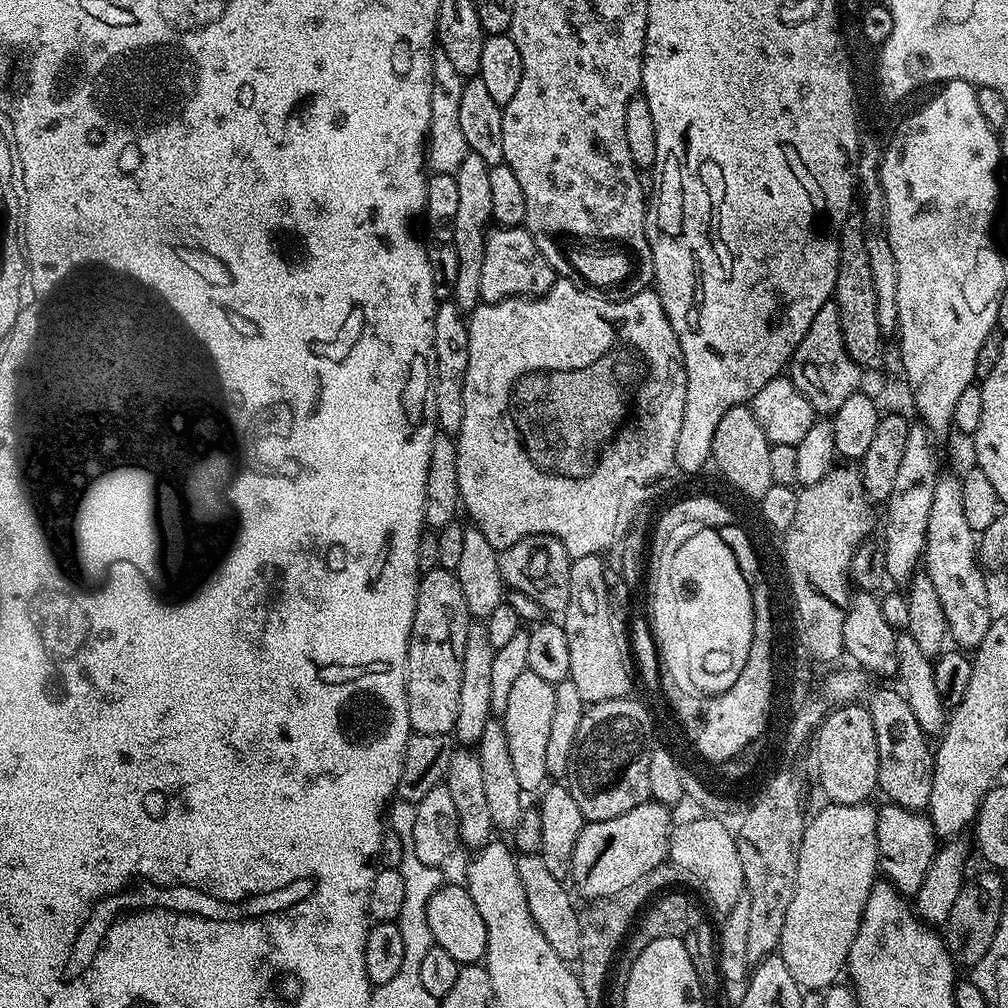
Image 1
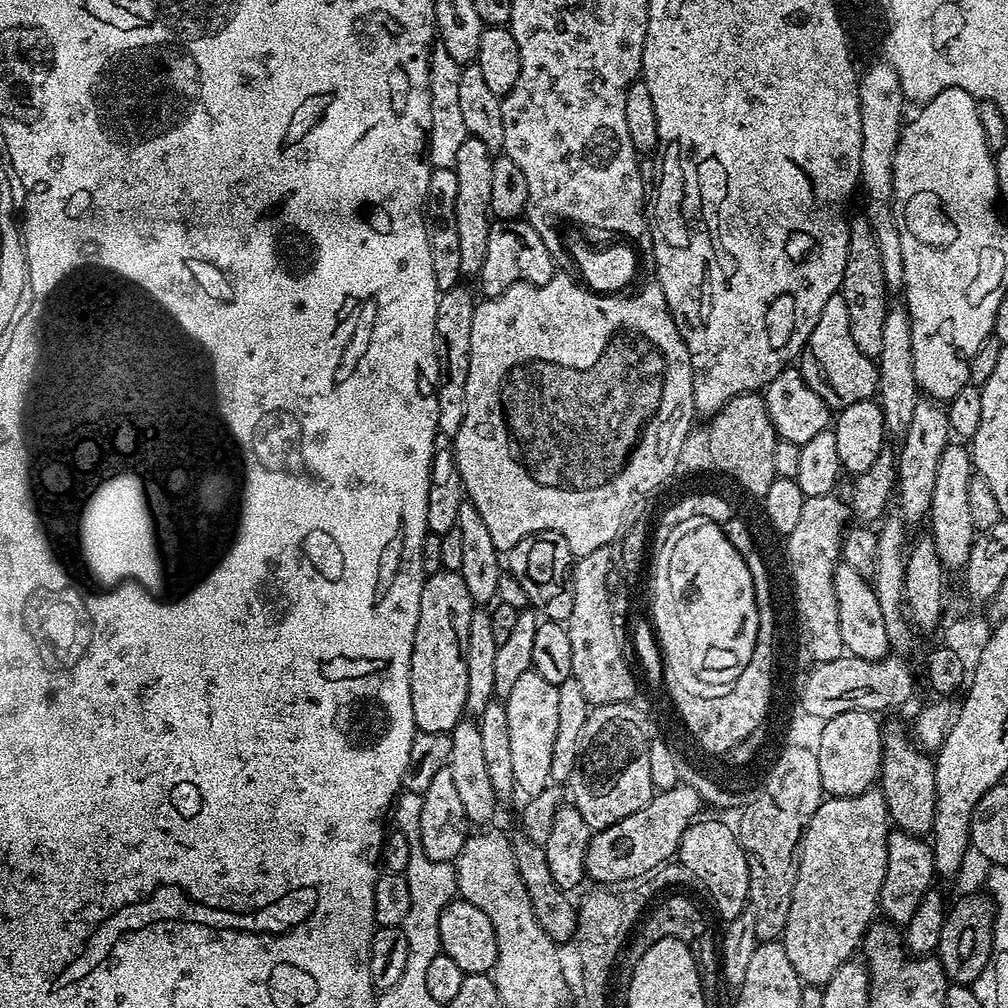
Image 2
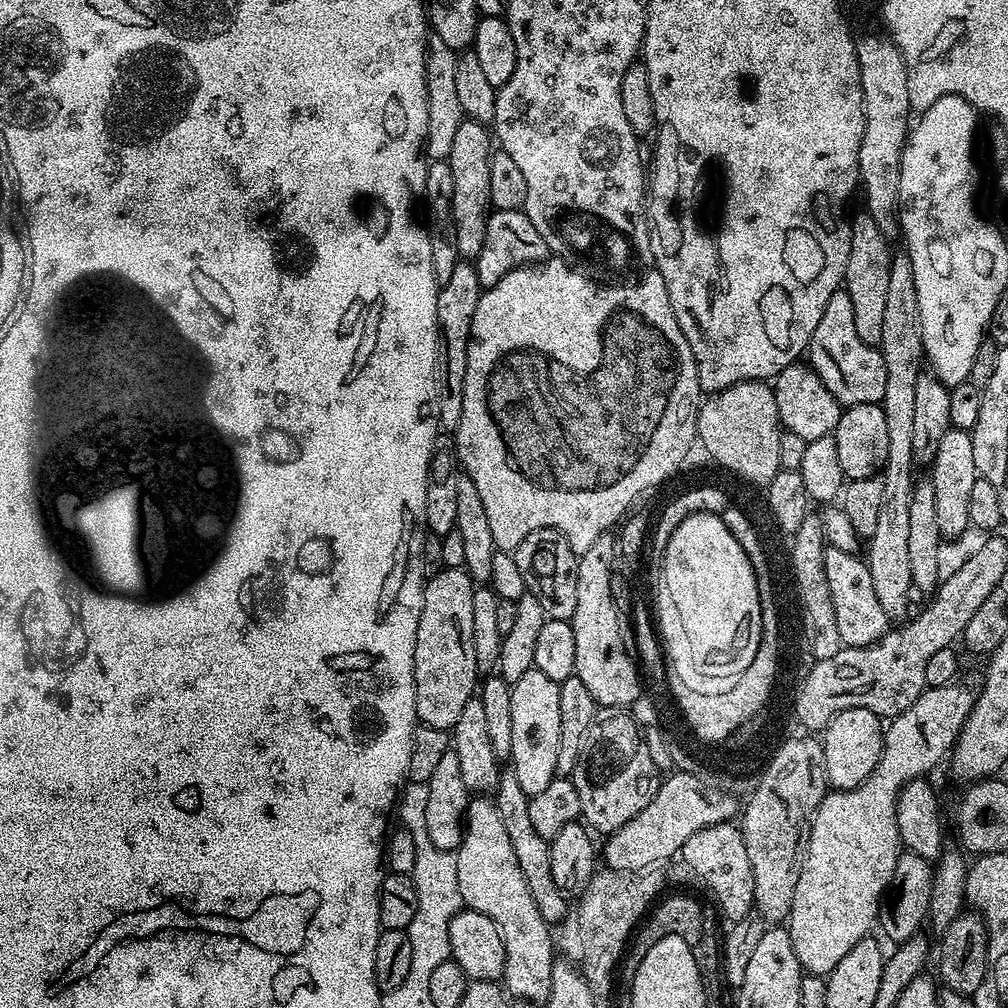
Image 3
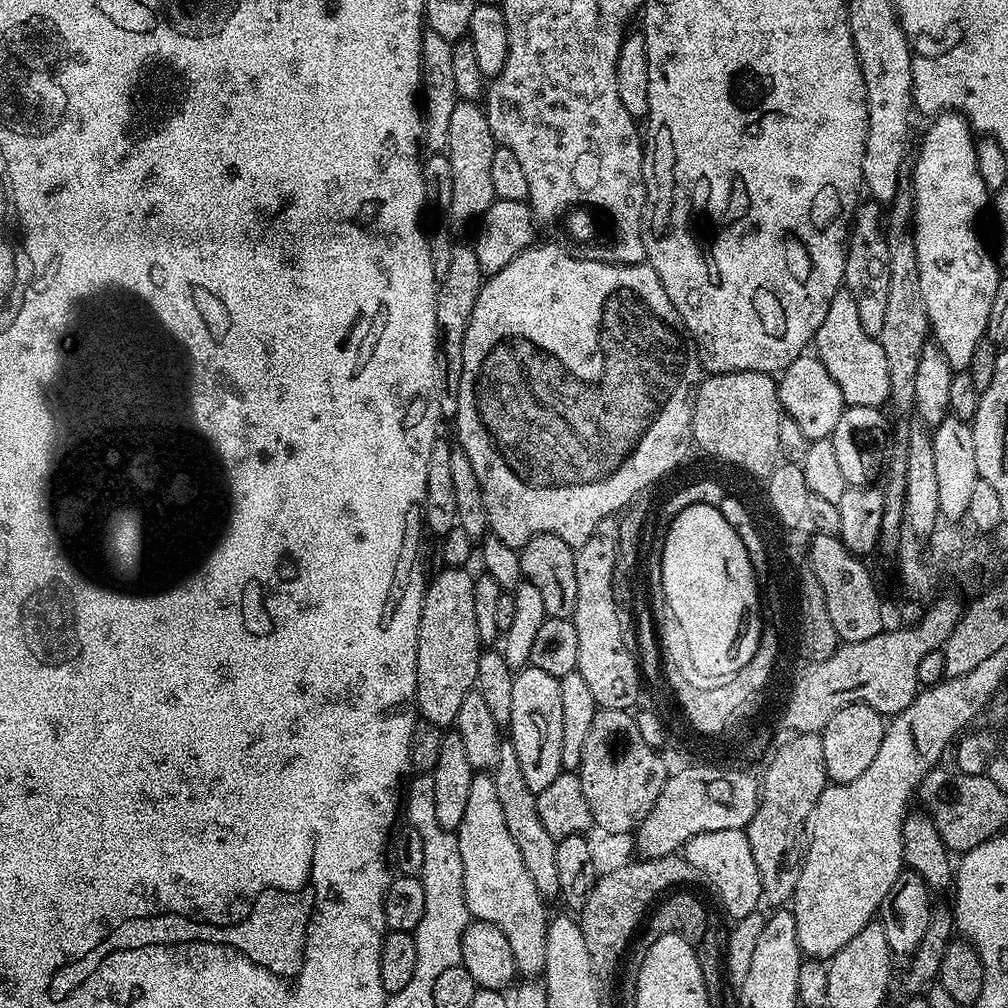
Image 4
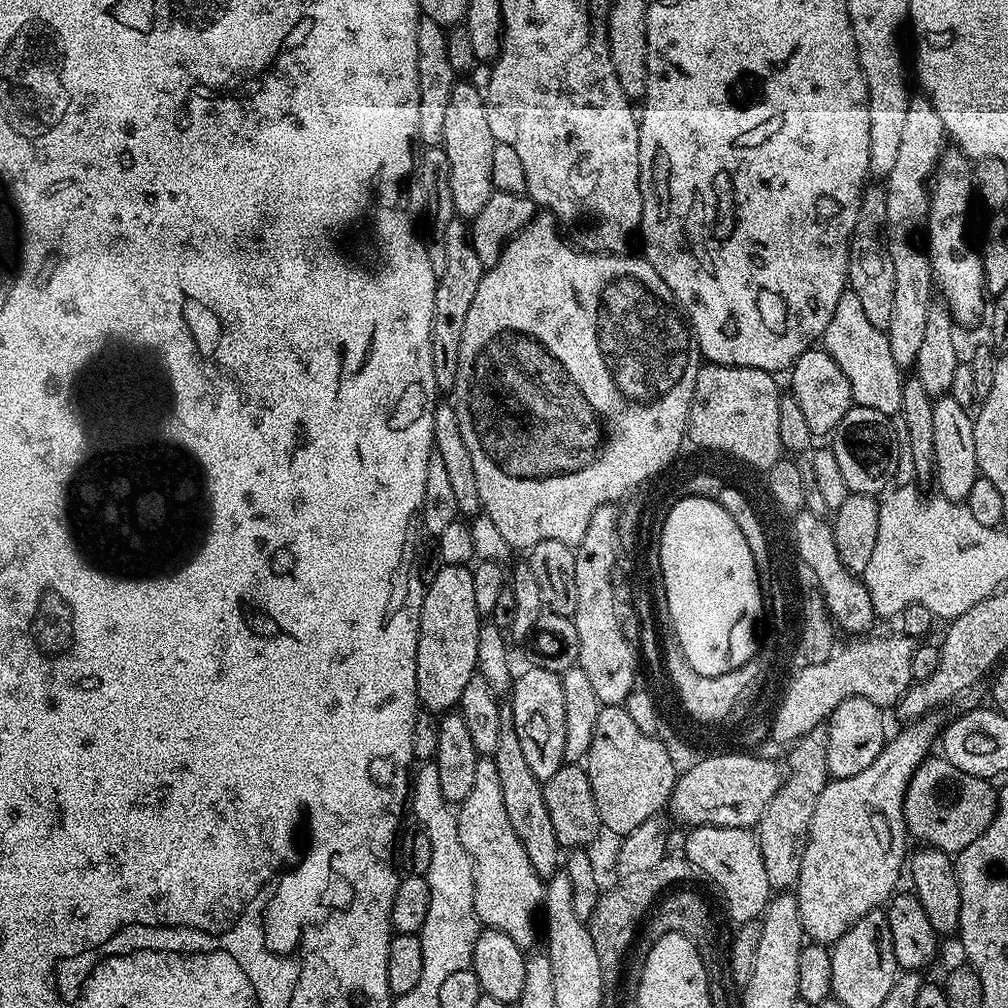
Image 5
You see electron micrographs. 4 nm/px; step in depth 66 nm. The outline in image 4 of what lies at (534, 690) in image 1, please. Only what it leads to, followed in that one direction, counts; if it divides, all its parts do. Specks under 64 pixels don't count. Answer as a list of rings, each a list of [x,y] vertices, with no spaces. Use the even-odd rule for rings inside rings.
[[[525,666],[513,675],[514,695],[510,706],[510,722],[506,725],[506,732],[511,737],[514,754],[518,754],[518,763],[522,765],[522,774],[526,778],[526,786],[532,792],[546,790],[554,778],[562,770],[562,693],[558,691],[560,685],[557,677],[546,674],[546,670],[538,670]]]

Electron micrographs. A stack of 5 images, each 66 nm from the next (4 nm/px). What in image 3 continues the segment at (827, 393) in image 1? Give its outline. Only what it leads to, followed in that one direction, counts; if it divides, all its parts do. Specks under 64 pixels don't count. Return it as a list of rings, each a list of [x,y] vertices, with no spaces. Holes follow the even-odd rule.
[[[843,290],[830,294],[826,310],[810,338],[806,349],[806,360],[822,378],[822,386],[834,394],[841,406],[854,404],[880,404],[886,394],[886,362],[882,362],[879,347],[862,342],[854,326],[854,302]]]

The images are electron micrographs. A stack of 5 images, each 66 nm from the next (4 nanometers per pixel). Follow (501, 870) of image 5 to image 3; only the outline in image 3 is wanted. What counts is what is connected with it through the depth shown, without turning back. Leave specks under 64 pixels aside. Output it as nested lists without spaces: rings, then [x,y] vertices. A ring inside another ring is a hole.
[[[484,794],[473,795],[468,801],[463,827],[464,836],[455,850],[463,907],[486,914],[494,926],[498,926],[506,950],[502,984],[507,995],[517,1000],[547,1001],[554,963],[552,940],[548,937],[550,925],[538,914],[538,906],[534,906],[530,886],[526,886],[526,878],[522,878],[522,866],[518,866],[495,799]]]

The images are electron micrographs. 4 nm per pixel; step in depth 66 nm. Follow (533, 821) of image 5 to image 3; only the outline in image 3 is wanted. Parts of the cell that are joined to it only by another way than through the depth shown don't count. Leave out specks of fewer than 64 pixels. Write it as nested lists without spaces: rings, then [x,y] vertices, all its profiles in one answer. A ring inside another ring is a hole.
[[[511,770],[500,773],[500,781],[494,793],[498,806],[498,814],[502,814],[502,823],[506,826],[506,835],[510,837],[510,846],[514,846],[514,854],[518,858],[518,866],[522,866],[522,878],[526,878],[526,886],[530,886],[530,894],[534,897],[534,906],[538,906],[538,914],[550,926],[556,923],[568,912],[569,897],[554,882],[554,874],[550,874],[549,840],[542,838],[534,826],[530,826],[530,797],[522,790],[518,778]]]

